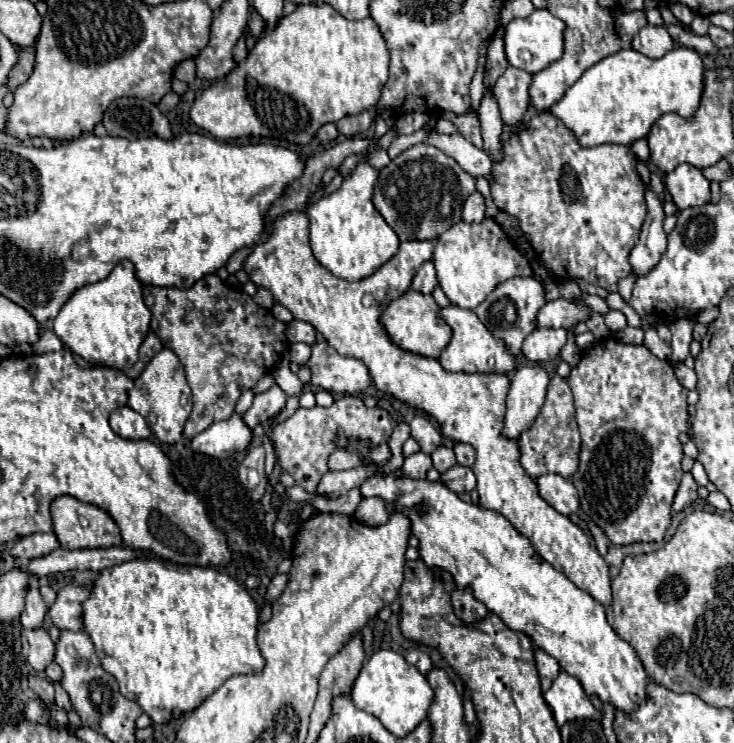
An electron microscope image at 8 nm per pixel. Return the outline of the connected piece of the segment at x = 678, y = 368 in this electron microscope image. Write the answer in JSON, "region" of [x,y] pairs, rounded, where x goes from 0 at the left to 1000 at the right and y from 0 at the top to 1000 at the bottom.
{"region":[[[918,489],[918,502],[921,502],[924,513],[935,524],[948,524],[948,502],[946,502],[946,497],[937,497],[932,489]]]}

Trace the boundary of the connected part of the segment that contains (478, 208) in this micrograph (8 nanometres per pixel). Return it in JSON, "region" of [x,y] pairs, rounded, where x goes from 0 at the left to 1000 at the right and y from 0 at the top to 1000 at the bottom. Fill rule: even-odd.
{"region":[[[649,257],[632,273],[629,297],[635,297],[635,300],[651,300],[657,295],[659,295],[659,265]]]}

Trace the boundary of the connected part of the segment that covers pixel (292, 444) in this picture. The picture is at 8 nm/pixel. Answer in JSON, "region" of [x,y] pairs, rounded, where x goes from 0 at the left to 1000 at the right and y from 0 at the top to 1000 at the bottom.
{"region":[[[463,532],[450,548],[425,548],[425,550],[406,550],[398,561],[392,561],[387,569],[379,569],[373,575],[373,602],[379,612],[379,623],[387,634],[392,634],[401,647],[420,664],[428,664],[431,650],[436,642],[447,634],[447,615],[458,607],[455,588],[469,580],[469,585],[501,585],[507,596],[518,599],[526,596],[540,567],[531,561],[529,553],[518,548],[499,548],[490,534],[482,532]]]}

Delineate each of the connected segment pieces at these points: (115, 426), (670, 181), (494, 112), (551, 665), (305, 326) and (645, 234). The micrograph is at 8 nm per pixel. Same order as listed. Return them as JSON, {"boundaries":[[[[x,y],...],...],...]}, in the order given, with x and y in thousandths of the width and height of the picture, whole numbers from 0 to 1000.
{"boundaries":[[[[163,548],[150,559],[150,575],[169,591],[202,591],[207,585],[196,561],[177,548]]],[[[929,219],[910,233],[905,252],[926,284],[935,279],[954,279],[967,271],[967,244],[959,241],[954,227],[937,219]]],[[[670,122],[659,125],[659,133],[654,139],[654,168],[657,168],[657,187],[659,187],[659,201],[670,211],[670,217],[681,214],[684,192],[681,192],[681,176],[684,176],[684,160],[681,160],[681,147],[676,139],[676,131]]],[[[728,873],[728,887],[730,887],[730,898],[736,906],[736,919],[738,919],[738,933],[747,930],[747,925],[752,922],[752,914],[757,914],[757,908],[763,906],[760,890],[755,884],[749,884],[747,879],[741,879],[738,873]]],[[[395,432],[390,437],[390,454],[395,462],[403,462],[403,459],[411,459],[411,462],[420,462],[420,464],[428,464],[431,459],[431,445],[422,435],[417,432]]],[[[877,249],[883,289],[877,295],[872,322],[858,341],[858,357],[866,370],[880,370],[905,341],[907,332],[907,314],[902,308],[905,300],[905,281],[896,262],[888,257],[886,249]]]]}

